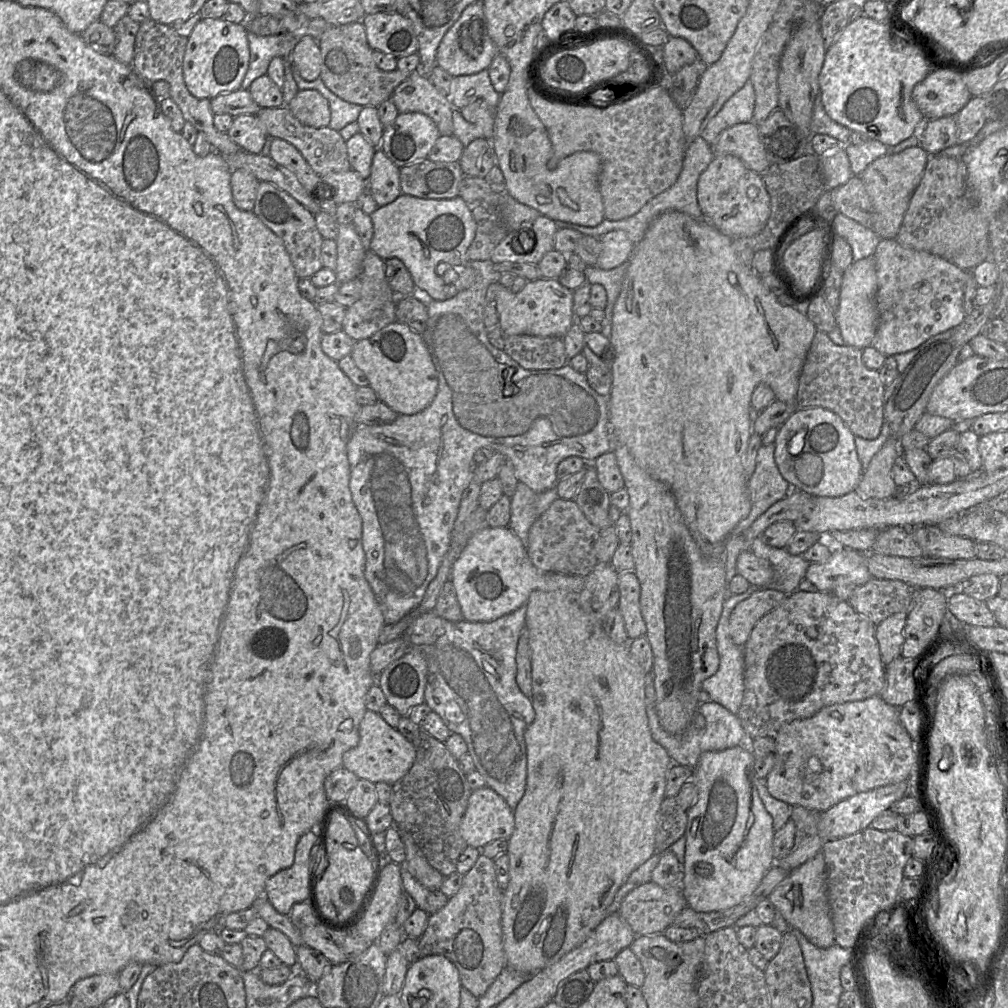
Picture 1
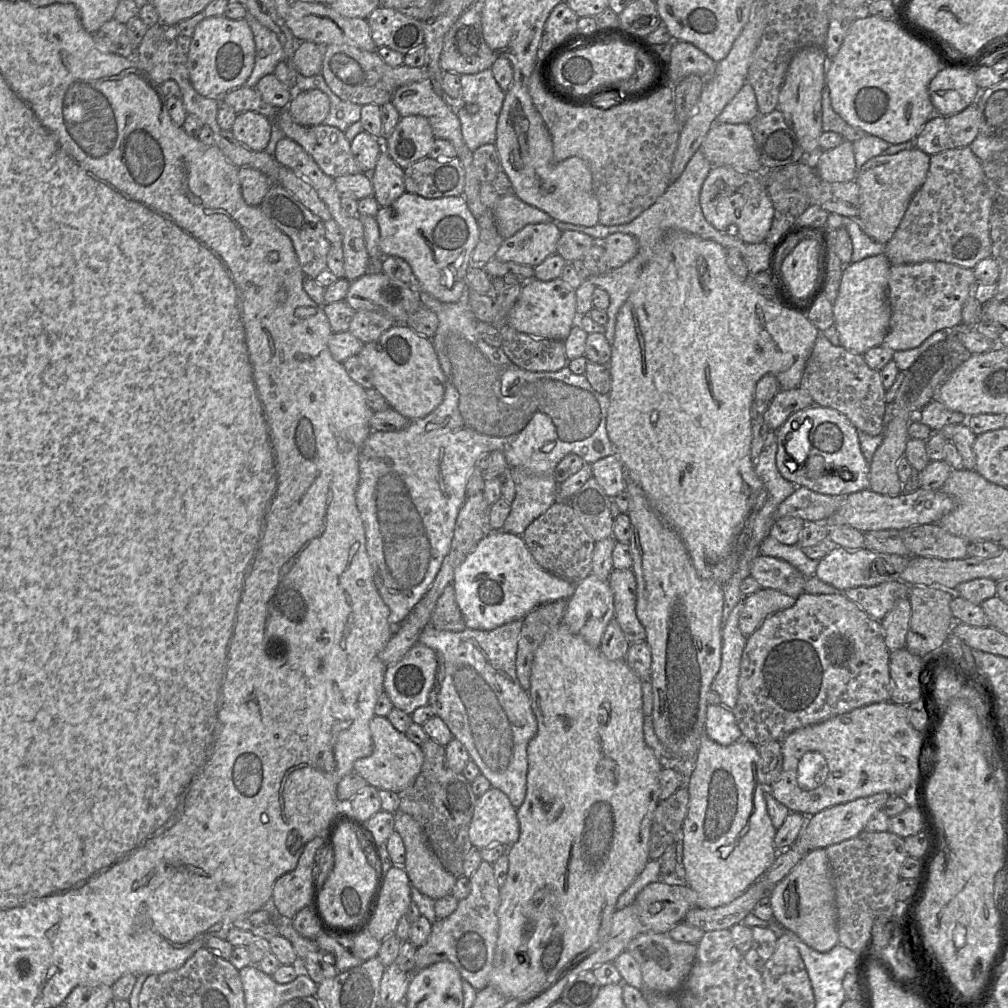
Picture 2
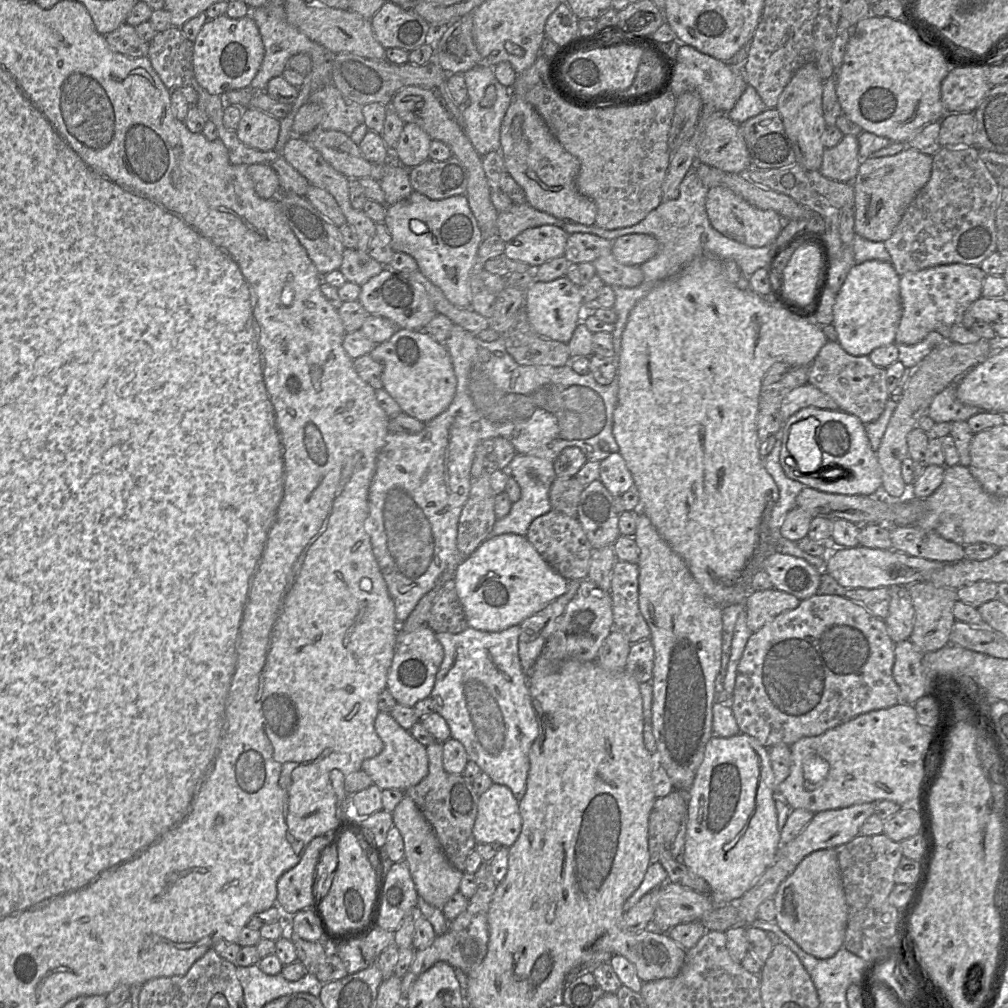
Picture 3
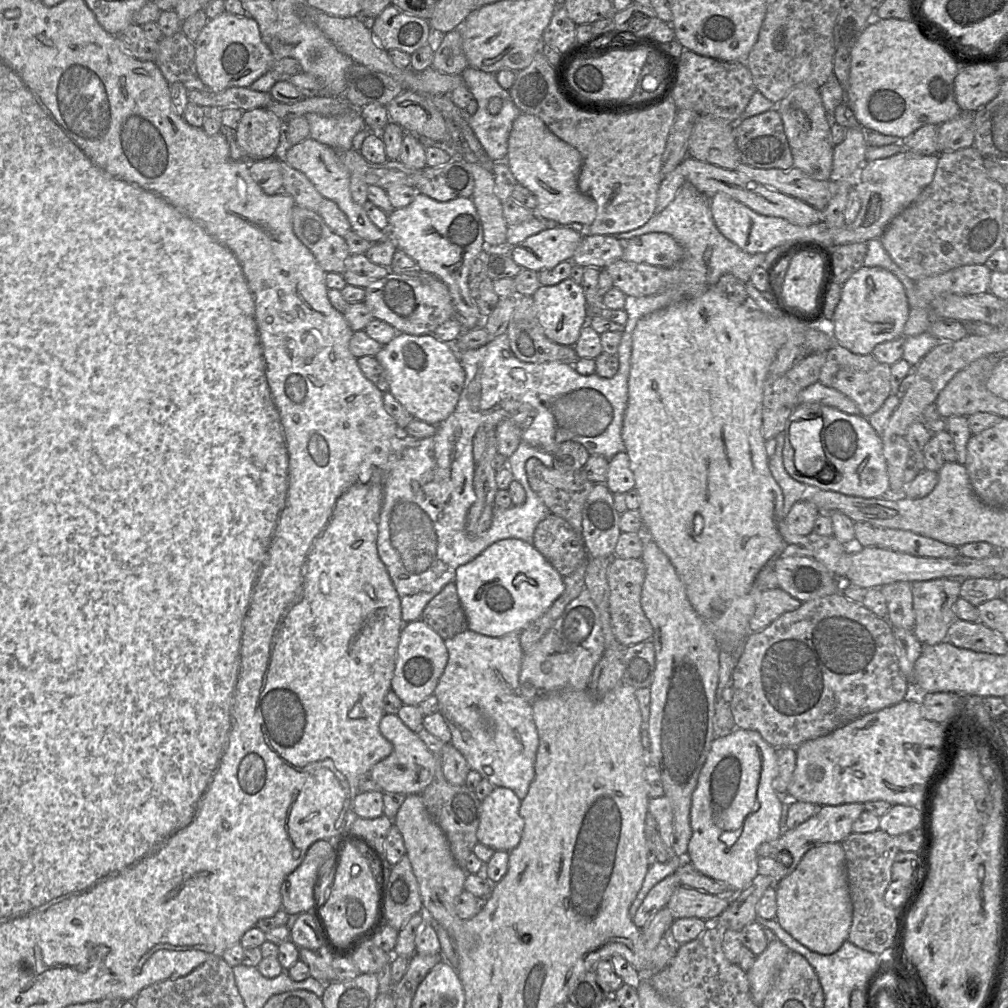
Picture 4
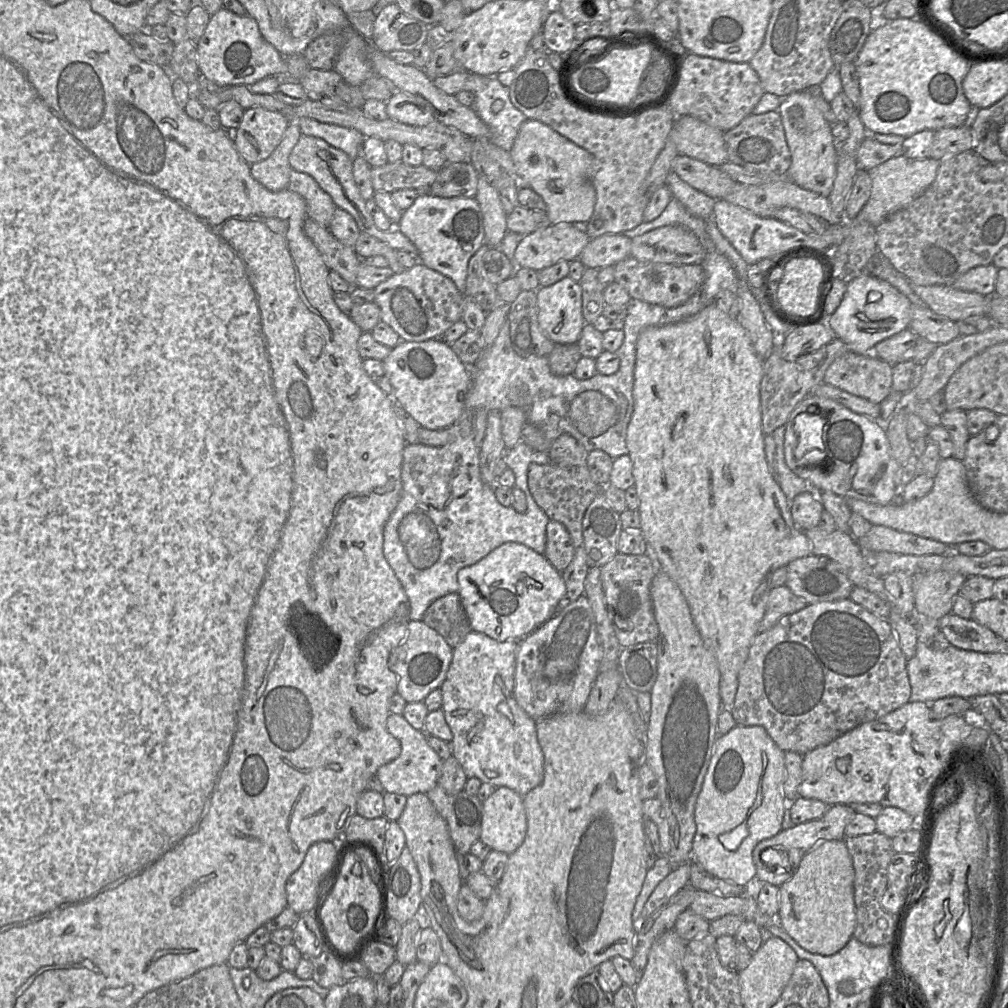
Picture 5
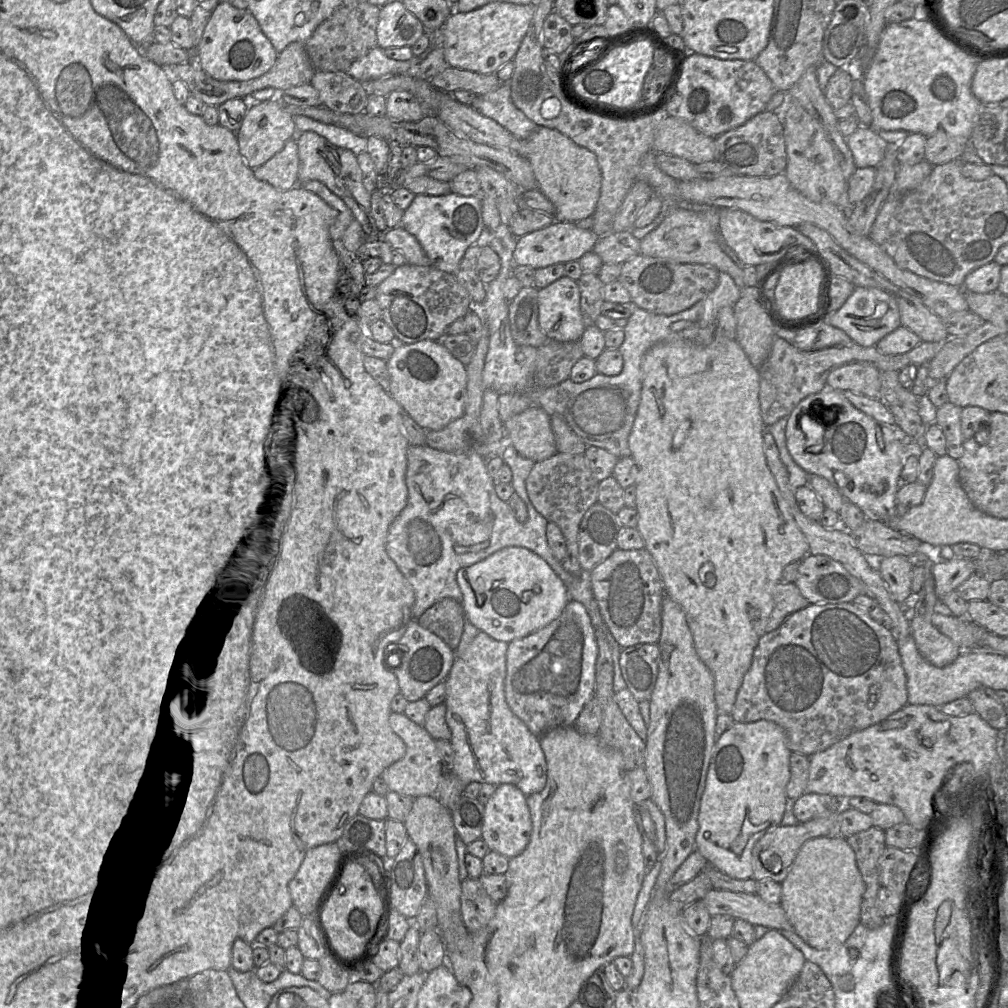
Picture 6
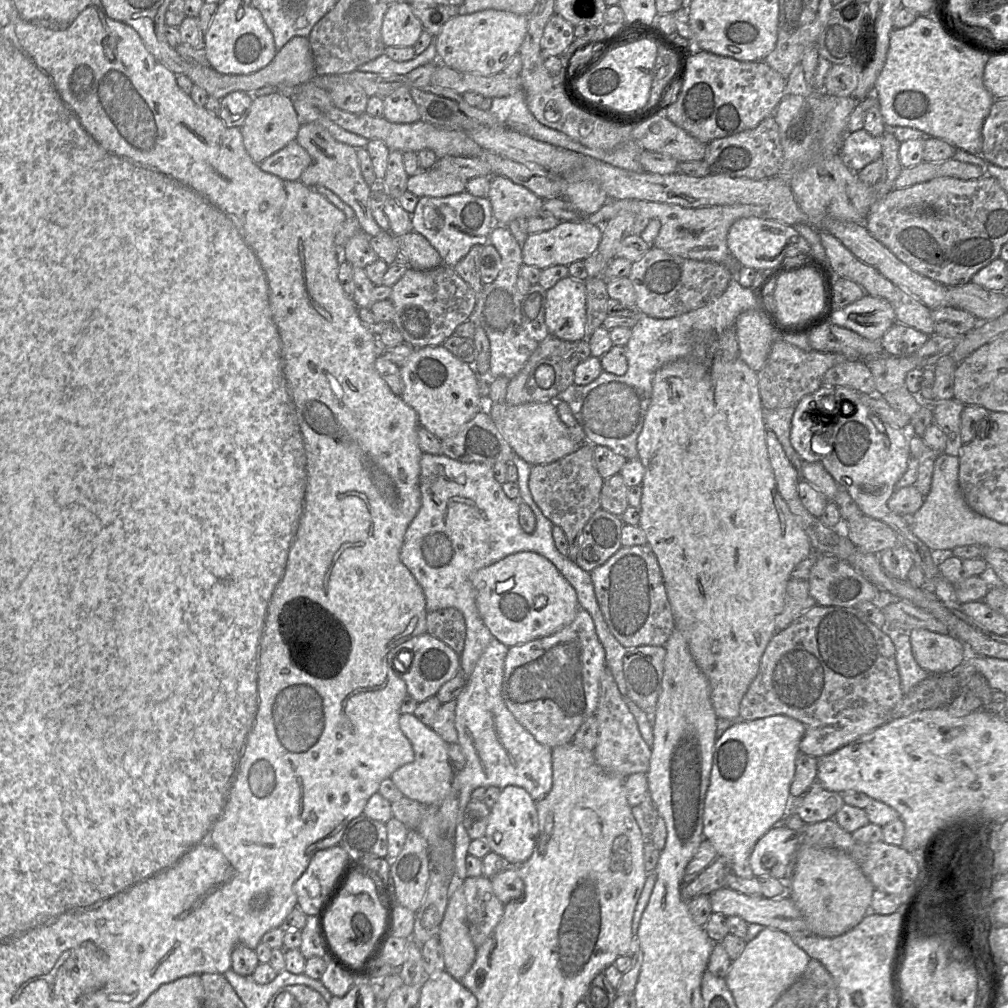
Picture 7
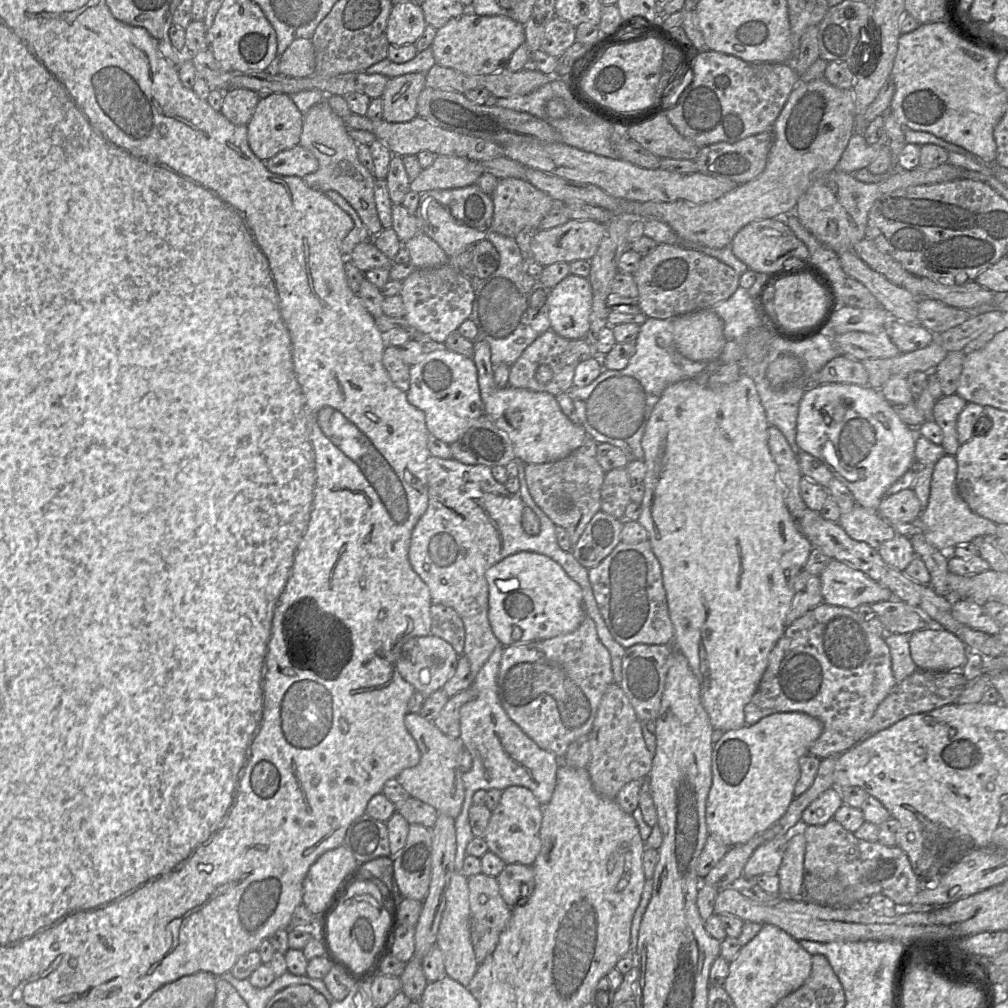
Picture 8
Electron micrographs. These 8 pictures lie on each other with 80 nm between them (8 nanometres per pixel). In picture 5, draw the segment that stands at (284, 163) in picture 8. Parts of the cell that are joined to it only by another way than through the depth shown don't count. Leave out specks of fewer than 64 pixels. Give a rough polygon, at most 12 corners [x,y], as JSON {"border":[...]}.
{"border":[[291,121],[273,153],[250,165],[270,191],[287,189],[289,156],[301,135]]}

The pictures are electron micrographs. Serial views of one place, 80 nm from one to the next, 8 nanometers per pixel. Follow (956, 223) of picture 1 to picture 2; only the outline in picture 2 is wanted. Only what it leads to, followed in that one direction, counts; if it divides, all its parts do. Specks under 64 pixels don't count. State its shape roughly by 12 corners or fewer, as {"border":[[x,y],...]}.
{"border":[[969,146],[930,155],[890,263],[973,269],[997,189]]}

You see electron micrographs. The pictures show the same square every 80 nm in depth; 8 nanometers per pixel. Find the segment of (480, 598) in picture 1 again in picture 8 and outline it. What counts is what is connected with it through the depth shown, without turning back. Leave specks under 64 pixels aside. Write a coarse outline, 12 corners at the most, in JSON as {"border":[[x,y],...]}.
{"border":[[544,554],[485,572],[504,647],[575,631],[580,586]]}

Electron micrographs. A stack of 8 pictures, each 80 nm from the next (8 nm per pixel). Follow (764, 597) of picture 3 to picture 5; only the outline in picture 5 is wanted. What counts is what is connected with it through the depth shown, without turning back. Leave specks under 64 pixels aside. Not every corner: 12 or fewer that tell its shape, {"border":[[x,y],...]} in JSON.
{"border":[[787,586],[771,588],[758,630],[806,607]]}

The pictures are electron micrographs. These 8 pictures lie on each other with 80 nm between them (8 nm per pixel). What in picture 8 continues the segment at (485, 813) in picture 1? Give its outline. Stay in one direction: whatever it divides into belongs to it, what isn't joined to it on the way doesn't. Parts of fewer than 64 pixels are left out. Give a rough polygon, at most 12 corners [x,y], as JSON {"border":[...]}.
{"border":[[509,786],[485,840],[506,864],[531,866],[541,849],[542,807]]}

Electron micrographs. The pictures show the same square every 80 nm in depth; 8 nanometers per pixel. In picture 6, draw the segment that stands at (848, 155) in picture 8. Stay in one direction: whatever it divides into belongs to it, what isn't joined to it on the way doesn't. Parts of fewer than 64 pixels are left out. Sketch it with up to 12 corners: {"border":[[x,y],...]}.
{"border":[[859,126],[845,139],[857,168],[876,167],[888,148]]}

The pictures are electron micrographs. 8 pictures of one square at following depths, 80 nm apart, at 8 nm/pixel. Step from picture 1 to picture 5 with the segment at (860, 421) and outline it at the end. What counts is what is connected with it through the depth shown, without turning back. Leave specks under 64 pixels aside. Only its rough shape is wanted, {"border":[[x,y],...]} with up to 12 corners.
{"border":[[847,351],[823,383],[880,404],[892,368],[873,353]]}

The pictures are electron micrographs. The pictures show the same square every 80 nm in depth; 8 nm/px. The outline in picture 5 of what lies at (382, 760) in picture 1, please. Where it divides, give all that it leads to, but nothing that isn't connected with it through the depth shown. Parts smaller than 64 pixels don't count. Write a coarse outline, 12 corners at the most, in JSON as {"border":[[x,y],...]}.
{"border":[[402,714],[389,733],[401,753],[376,771],[384,790],[405,796],[438,784],[443,760]]}

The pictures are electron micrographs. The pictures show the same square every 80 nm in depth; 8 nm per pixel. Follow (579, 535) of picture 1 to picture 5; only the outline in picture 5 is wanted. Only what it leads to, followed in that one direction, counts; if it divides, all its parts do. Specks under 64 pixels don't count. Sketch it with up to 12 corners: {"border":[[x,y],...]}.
{"border":[[550,520],[544,556],[559,572],[574,557],[567,528]]}

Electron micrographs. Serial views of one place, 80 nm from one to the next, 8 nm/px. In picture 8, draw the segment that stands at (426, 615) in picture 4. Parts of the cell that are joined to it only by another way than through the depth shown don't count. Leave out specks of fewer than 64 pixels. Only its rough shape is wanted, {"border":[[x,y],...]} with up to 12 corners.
{"border":[[432,603],[431,635],[460,656],[465,628],[454,609]]}

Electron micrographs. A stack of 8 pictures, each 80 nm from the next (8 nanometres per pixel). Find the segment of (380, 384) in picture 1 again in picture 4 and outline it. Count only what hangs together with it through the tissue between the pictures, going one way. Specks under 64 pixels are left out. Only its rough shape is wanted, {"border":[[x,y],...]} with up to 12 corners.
{"border":[[397,335],[374,356],[392,395],[437,426],[465,371],[453,343]]}

